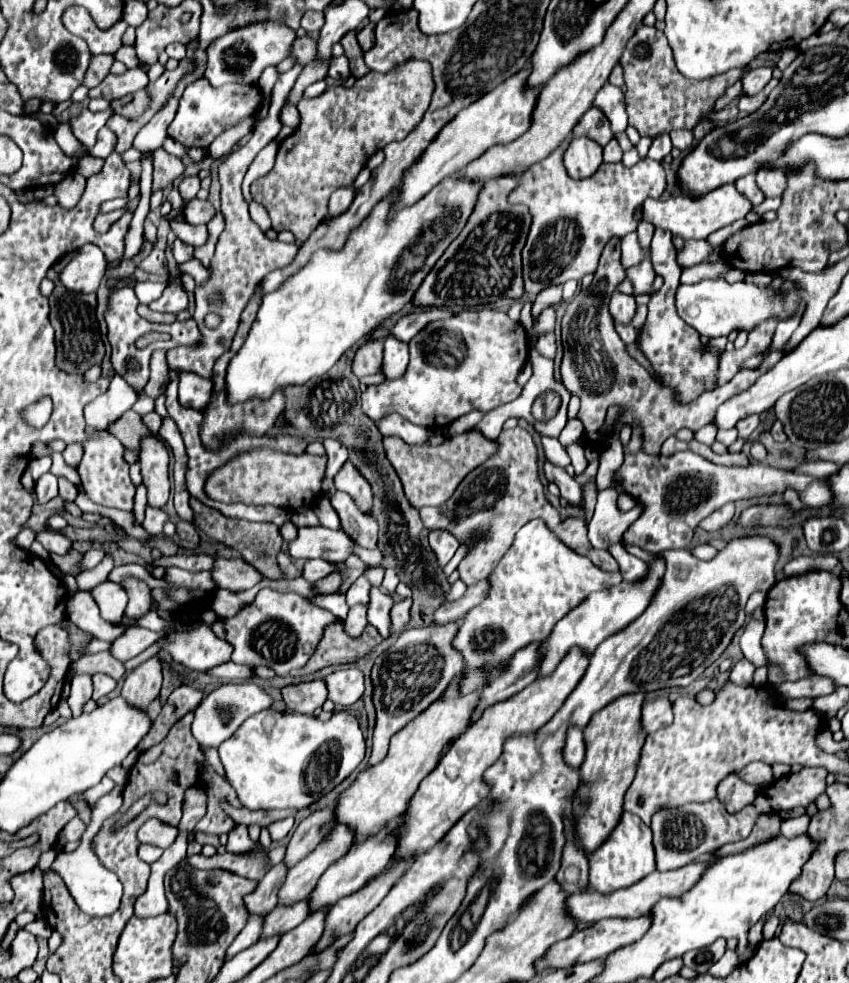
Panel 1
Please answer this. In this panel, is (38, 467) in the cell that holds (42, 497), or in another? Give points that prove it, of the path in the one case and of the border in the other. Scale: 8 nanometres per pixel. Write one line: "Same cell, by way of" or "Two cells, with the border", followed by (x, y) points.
Two cells, with the border (36, 481), (41, 476), (43, 476), (43, 474), (46, 474), (47, 472), (53, 470)

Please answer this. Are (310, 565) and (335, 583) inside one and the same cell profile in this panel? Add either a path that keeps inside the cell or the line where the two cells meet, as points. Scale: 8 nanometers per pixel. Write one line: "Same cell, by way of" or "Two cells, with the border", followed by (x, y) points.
Two cells, with the border (314, 583), (317, 580), (320, 580), (321, 578), (324, 578), (325, 576), (328, 576), (329, 574), (338, 571)

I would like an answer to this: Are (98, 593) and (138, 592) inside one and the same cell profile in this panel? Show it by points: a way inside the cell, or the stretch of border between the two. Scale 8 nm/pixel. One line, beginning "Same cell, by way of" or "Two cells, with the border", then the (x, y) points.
Two cells, with the border (122, 583), (123, 588), (125, 588), (128, 594), (128, 604), (125, 608), (124, 615), (126, 619)

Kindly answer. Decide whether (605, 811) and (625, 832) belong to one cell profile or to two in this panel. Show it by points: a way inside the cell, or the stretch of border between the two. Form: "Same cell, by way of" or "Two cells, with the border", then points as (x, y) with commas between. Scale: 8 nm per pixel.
Two cells, with the border (588, 855), (591, 852), (595, 852), (597, 848), (600, 848), (607, 841), (607, 838), (611, 836), (617, 824), (619, 824), (624, 811)

